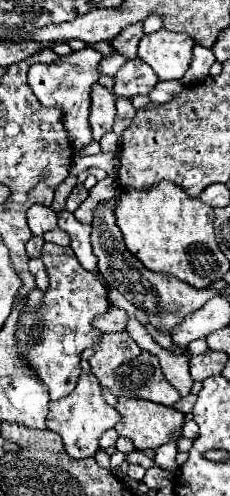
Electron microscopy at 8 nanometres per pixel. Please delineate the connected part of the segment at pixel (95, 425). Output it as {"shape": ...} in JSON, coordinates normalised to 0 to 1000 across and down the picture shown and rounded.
{"shape":[[[357,754],[348,766],[339,766],[339,778],[322,782],[322,790],[304,798],[243,806],[243,810],[217,810],[217,831],[209,831],[209,843],[200,843],[209,867],[252,871],[278,887],[287,911],[313,923],[339,923],[339,927],[409,919],[435,903],[426,899],[435,879],[461,867],[496,863],[513,851],[522,851],[522,839],[478,815],[461,815],[461,806],[443,798],[443,782],[435,782],[409,754]]]}

